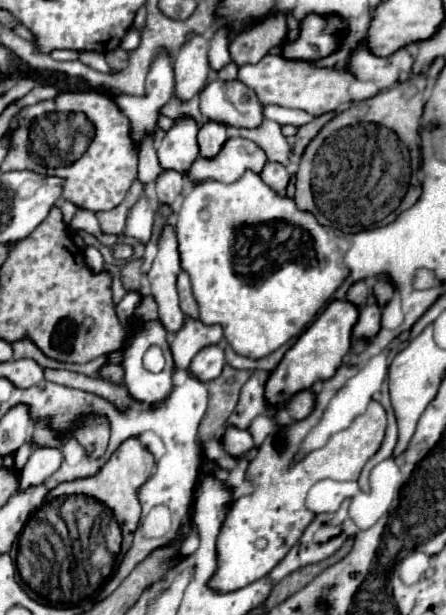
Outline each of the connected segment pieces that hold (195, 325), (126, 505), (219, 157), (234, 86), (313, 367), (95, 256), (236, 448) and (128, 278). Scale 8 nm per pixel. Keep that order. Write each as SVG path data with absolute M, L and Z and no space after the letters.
M186 318L184 326L174 334L170 350L174 356L174 366L188 370L190 360L204 348L218 344L222 340L222 326L206 326L200 320Z
M132 436L132 438L124 440L114 450L110 460L94 476L78 478L78 480L72 480L72 482L62 482L60 486L56 486L48 493L45 502L60 498L64 494L84 494L84 496L94 496L96 500L102 500L114 512L114 518L118 520L118 524L122 528L122 534L124 534L122 550L126 552L132 544L132 536L134 536L134 532L138 528L138 522L140 522L140 502L138 502L136 492L150 478L152 468L154 468L154 456L146 450L146 446L140 442L140 438Z
M228 138L222 150L214 158L196 158L188 168L186 178L192 184L216 180L216 182L234 182L246 170L262 172L266 164L266 154L254 142L246 138Z
M208 82L200 92L200 112L208 120L218 120L236 128L254 128L262 122L262 104L242 82Z
M332 300L332 304L326 306L326 310L306 328L306 332L296 340L296 344L286 352L282 362L270 372L270 380L266 382L266 398L268 398L268 402L270 404L282 404L280 398L290 398L294 392L300 392L304 388L312 388L316 382L322 382L322 380L328 380L330 376L334 376L334 372L342 364L342 358L350 350L352 328L354 328L356 322L358 322L358 306L354 306L348 300Z
M86 248L84 250L84 256L86 256L86 264L94 270L94 272L100 272L102 266L104 266L104 260L102 260L102 254L98 252L98 248Z
M228 426L226 428L222 444L224 444L224 450L234 458L240 458L240 456L252 452L252 448L254 448L254 440L252 440L250 432L248 430L240 430L236 426Z
M132 260L120 268L122 286L126 290L140 290L140 276L142 276L140 266L142 266L142 260Z

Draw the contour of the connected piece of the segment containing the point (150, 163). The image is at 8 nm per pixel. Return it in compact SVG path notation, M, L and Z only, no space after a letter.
M144 136L140 140L140 148L138 148L138 180L148 184L154 182L158 172L162 172L158 156L156 156L156 148L154 148L154 140L152 136Z

